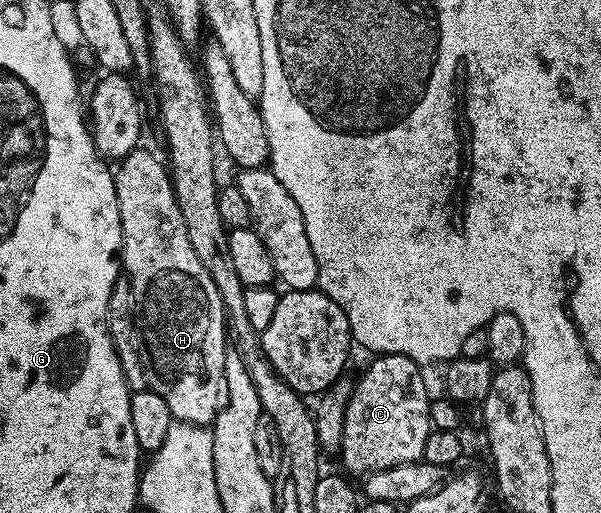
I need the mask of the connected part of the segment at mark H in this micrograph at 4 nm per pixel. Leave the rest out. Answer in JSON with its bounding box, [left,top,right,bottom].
[113,149,228,427]

